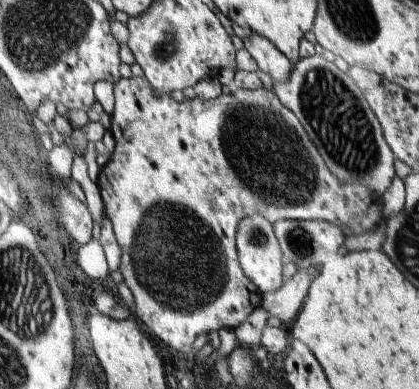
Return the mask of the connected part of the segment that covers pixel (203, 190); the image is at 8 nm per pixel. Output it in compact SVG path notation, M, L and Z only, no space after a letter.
M147 77L122 78L115 83L115 112L111 117L111 127L116 140L116 149L111 160L100 167L97 184L101 187L101 194L105 203L105 211L113 223L113 230L123 251L119 271L124 282L130 289L135 302L135 314L147 327L155 332L158 338L177 351L187 354L194 352L194 343L198 335L209 334L222 328L235 329L240 327L259 307L263 307L263 292L246 275L241 266L237 248L237 231L239 223L251 214L267 215L276 223L278 220L324 220L335 224L339 228L348 227L353 234L363 234L376 229L385 221L382 213L381 196L360 182L340 181L327 167L306 133L301 119L278 97L273 90L263 86L257 90L247 90L237 87L230 94L222 94L218 99L207 100L201 97L184 99L182 102L172 99L170 94L154 95L154 89Z

